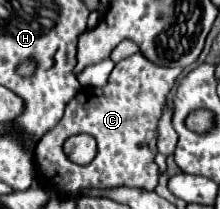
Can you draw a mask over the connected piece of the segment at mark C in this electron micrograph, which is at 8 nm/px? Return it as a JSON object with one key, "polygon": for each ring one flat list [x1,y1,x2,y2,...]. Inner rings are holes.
{"polygon":[[136,52,134,56,124,58,122,62,118,62,108,78,108,84,102,88,82,88,78,92,78,96,74,96,74,100,70,100,70,104,66,106,66,112,62,116,62,120,50,128,50,132,46,132,46,136,42,136,42,140,38,140,36,144,36,154,34,154,34,166,36,166,36,174,40,178,44,178,46,184,52,186,62,186,70,192,78,192,80,188,114,188,114,186,134,186,134,188,146,188,146,190,154,190,154,186,158,184,158,166,154,162,154,154,156,154,156,138,158,138,158,118,162,114,162,108,166,104,166,96,170,92,170,88,176,82,176,76,182,72,182,68,166,68,166,66,158,66,152,64,150,60,146,60,140,52],[86,132,90,136,96,138,98,142,98,154,96,158,86,164,74,164,66,158,66,154,62,152,62,144,68,136]]}

